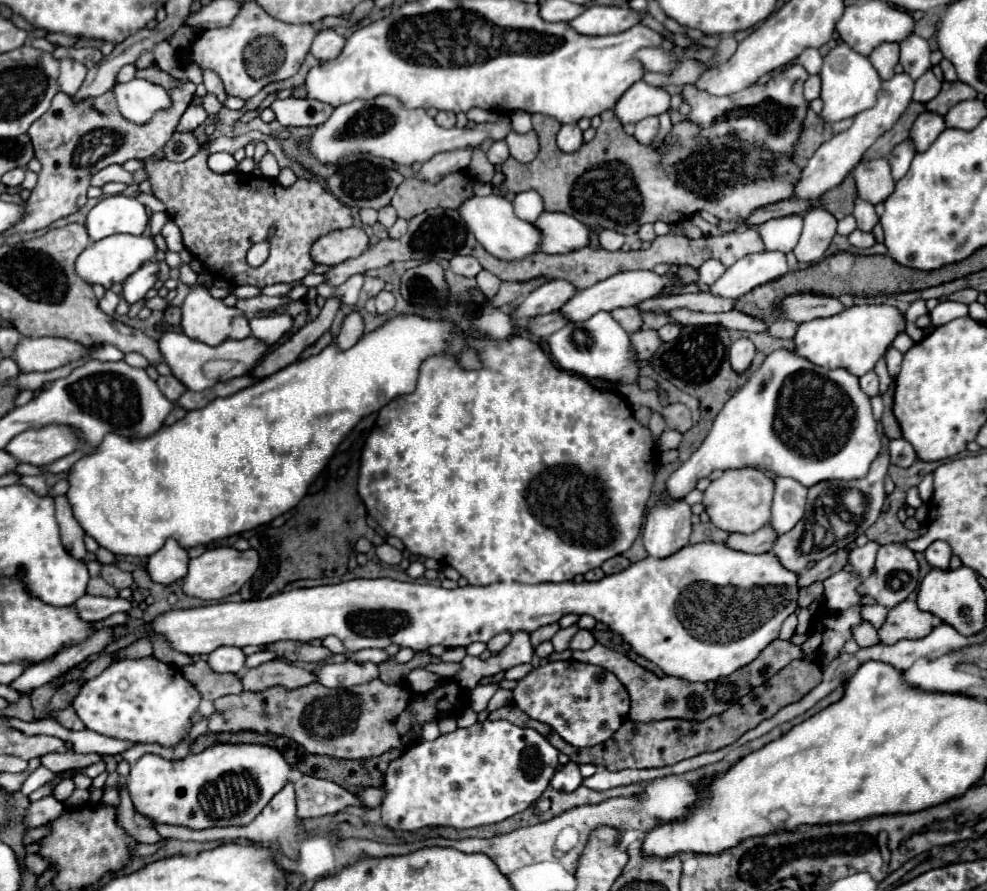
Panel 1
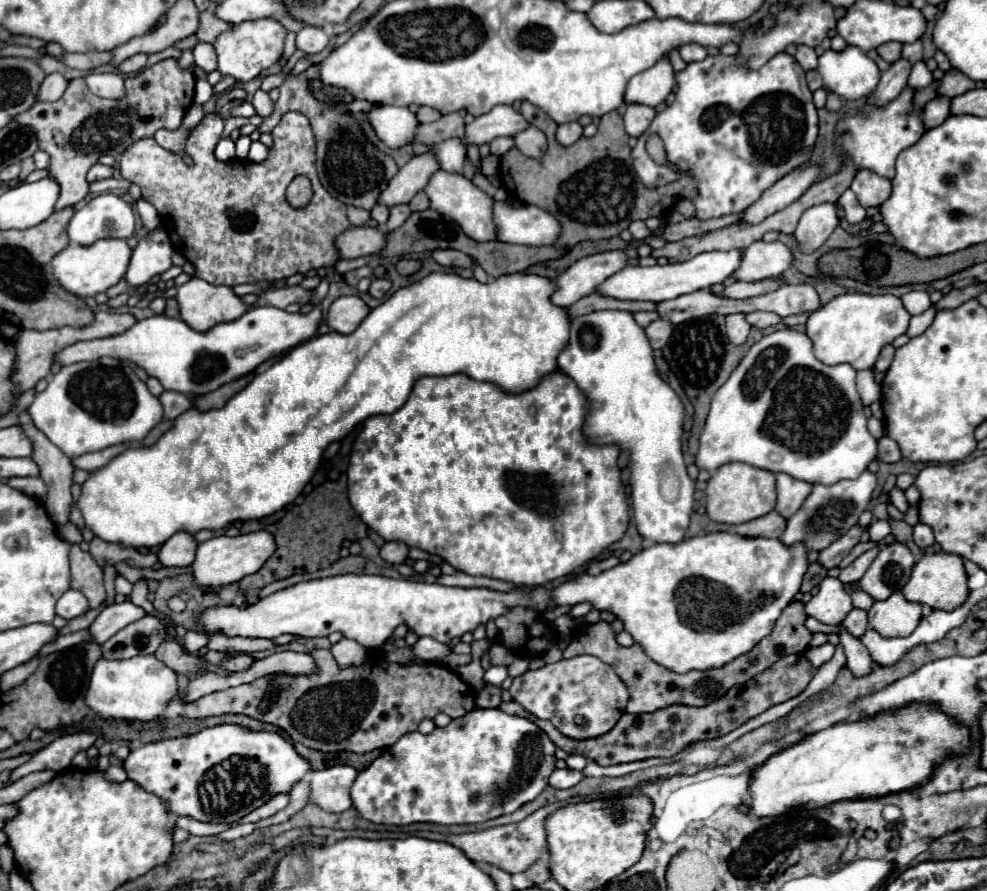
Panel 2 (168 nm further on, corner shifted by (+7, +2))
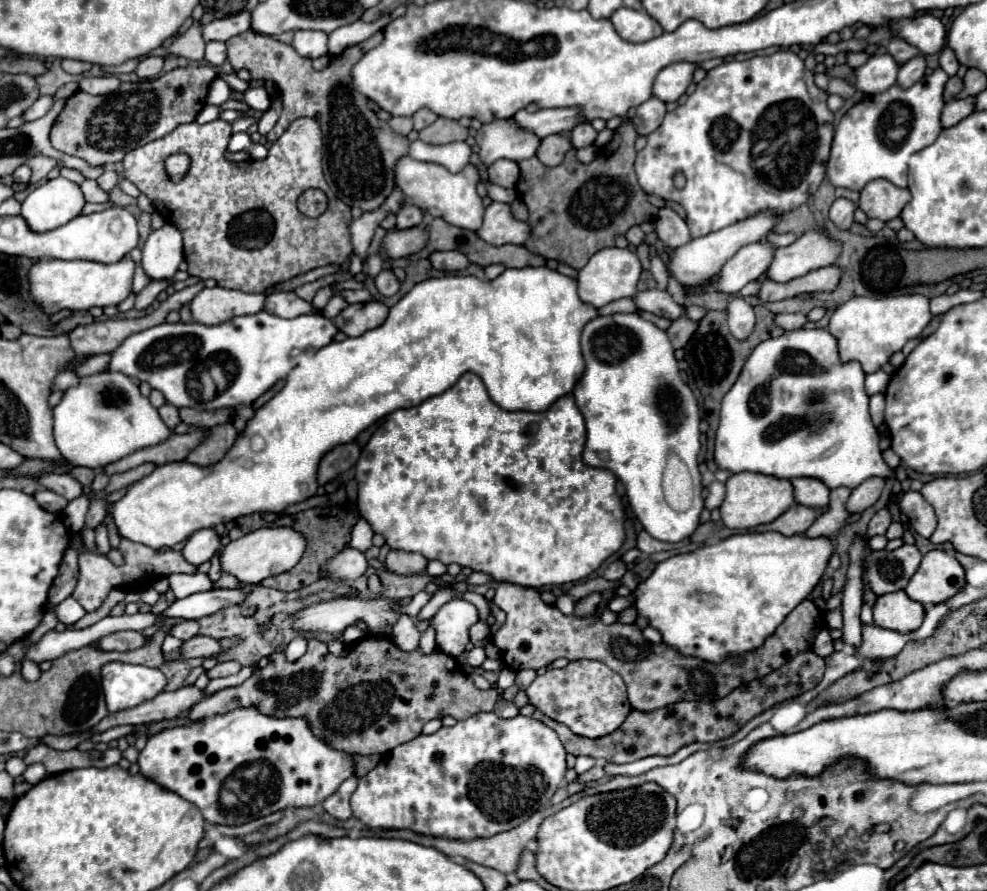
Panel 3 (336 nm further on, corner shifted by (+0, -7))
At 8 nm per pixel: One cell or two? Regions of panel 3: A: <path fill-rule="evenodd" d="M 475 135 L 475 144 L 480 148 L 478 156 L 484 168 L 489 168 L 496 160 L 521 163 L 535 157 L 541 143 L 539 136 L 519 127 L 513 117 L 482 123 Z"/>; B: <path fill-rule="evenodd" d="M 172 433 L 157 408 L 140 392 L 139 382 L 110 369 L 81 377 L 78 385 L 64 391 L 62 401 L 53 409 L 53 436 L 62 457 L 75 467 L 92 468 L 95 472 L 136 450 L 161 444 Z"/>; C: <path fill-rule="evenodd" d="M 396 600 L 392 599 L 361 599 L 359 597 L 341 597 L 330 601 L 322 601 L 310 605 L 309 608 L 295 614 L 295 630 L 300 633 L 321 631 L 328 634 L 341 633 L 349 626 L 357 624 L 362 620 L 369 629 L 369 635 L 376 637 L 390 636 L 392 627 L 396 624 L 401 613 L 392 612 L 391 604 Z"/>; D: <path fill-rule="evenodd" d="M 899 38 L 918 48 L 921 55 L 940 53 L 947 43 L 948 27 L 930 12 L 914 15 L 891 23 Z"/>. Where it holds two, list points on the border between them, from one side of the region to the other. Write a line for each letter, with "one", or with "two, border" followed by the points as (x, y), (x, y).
A: one
B: one
C: one
D: one

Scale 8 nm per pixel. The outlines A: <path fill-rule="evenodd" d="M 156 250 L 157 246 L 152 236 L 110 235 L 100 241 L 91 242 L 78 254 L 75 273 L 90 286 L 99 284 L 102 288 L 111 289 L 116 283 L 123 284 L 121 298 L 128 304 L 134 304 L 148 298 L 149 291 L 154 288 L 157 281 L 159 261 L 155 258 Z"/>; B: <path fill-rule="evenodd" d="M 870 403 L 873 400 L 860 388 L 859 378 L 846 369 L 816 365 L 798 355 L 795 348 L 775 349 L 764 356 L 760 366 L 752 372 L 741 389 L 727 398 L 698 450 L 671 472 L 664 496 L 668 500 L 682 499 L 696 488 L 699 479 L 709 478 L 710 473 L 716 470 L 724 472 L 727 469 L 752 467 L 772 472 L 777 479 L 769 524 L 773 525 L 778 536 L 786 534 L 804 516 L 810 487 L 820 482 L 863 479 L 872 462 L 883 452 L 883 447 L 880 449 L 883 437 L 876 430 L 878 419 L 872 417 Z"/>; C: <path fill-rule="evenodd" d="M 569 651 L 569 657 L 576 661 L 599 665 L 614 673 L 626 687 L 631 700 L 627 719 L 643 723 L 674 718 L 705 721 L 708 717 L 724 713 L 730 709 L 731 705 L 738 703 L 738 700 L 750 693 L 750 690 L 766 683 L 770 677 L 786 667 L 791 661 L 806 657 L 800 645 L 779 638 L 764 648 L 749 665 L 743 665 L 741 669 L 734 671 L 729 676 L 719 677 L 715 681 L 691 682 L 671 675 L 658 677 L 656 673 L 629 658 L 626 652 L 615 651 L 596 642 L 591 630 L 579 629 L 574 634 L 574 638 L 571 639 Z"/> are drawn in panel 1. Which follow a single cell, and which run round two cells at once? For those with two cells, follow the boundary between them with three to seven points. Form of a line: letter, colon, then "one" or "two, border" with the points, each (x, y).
A: two, border (154, 258), (146, 260), (123, 283)
B: two, border (777, 476), (791, 477), (809, 487)
C: two, border (597, 642), (586, 650), (577, 649), (570, 652)

